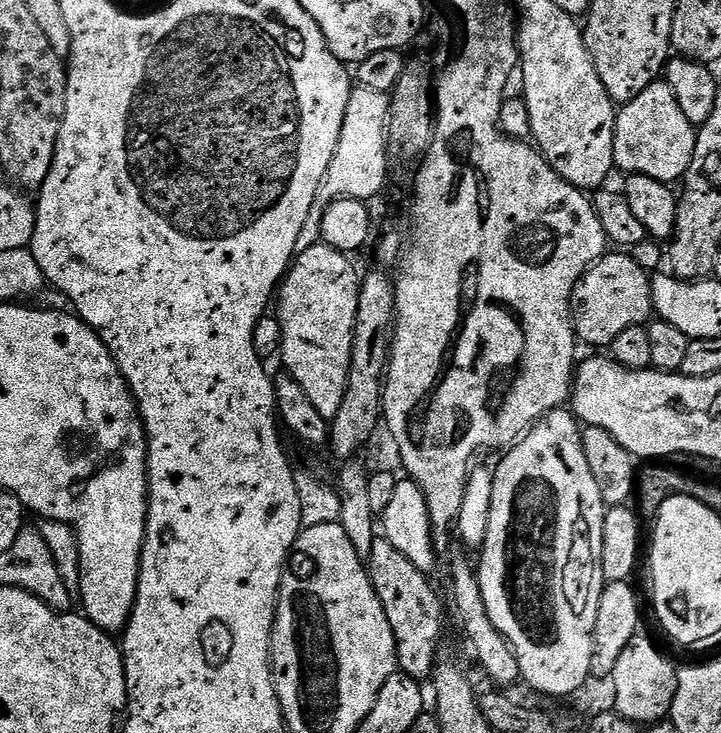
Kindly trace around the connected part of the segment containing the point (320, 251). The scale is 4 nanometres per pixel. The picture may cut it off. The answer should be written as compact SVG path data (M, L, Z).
M319 243L310 246L310 250L305 252L297 252L288 271L284 273L284 279L278 288L278 300L280 296L280 312L278 311L278 319L280 329L282 330L282 342L280 343L279 359L284 359L283 371L294 378L294 382L298 382L298 386L302 386L302 390L306 393L306 398L310 398L310 402L314 406L314 410L318 410L318 414L322 414L322 418L326 418L329 422L338 414L338 410L342 410L342 394L346 394L346 382L348 381L348 371L350 370L350 358L352 357L352 335L356 329L356 319L358 318L358 302L360 301L360 282L361 273L356 273L356 268L351 264L349 257L345 253L339 252L331 248L329 244Z

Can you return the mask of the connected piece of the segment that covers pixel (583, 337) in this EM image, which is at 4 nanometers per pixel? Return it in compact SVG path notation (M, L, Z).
M620 250L609 251L574 286L572 329L576 332L577 341L581 345L589 344L592 350L611 349L618 334L647 325L653 316L652 281L649 273L634 262L631 254Z

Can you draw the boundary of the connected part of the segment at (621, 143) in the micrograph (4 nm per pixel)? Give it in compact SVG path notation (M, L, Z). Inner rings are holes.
M667 82L652 84L638 98L623 105L616 113L616 133L614 134L614 162L619 171L633 176L654 178L669 186L683 181L690 162L694 158L697 129L682 114L674 90Z

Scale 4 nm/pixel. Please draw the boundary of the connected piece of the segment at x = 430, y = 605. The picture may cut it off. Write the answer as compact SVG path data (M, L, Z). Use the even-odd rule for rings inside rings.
M377 538L374 542L374 550L370 550L366 567L370 582L378 594L378 602L382 602L382 610L386 610L390 630L394 630L399 671L415 680L427 681L427 676L429 679L433 675L438 663L436 655L444 640L444 604L432 589L432 580L383 538Z

